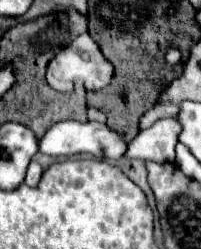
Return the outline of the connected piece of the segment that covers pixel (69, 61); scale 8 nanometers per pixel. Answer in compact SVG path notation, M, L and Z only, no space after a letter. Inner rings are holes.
M82 33L66 49L62 49L48 65L46 81L56 91L68 93L74 81L82 81L86 89L100 89L102 81L112 79L114 67L100 53L98 45L90 39L88 33Z

